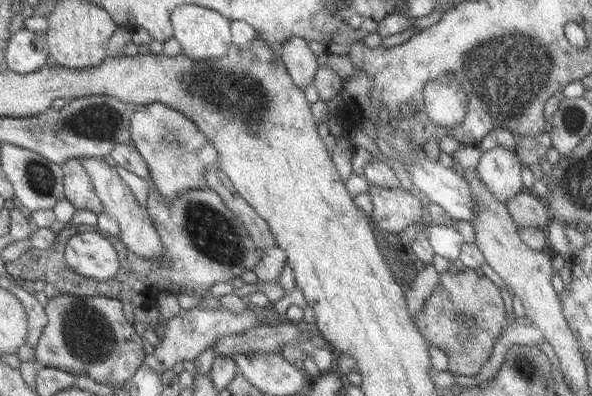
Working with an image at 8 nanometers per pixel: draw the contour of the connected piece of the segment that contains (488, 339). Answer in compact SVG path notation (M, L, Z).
M456 265L452 270L438 274L438 282L426 296L422 309L414 315L413 320L418 332L427 343L442 350L447 356L447 371L463 377L473 377L478 374L480 365L488 359L501 327L505 325L505 312L500 297L499 288L492 284L486 276L478 276L470 268Z

